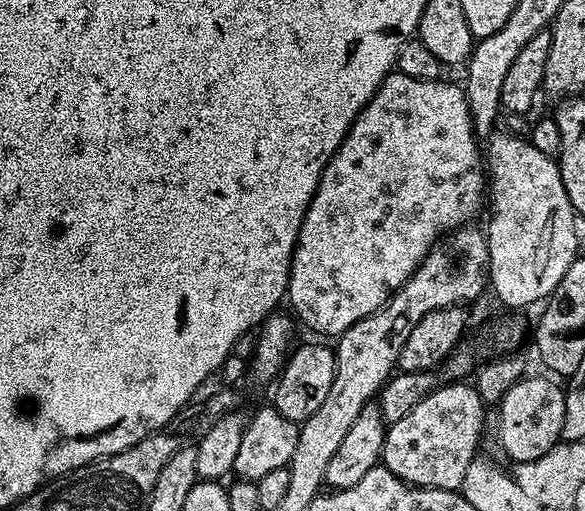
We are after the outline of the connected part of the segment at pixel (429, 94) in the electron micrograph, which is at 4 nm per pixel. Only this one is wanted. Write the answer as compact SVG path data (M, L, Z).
M395 70L389 72L388 77L381 82L376 93L370 98L368 105L352 123L348 137L328 159L327 166L322 170L322 178L318 182L318 190L304 215L296 249L292 255L292 269L286 293L287 303L292 303L291 311L295 319L299 323L301 320L306 327L313 328L314 331L321 332L324 336L339 337L341 332L350 330L354 322L377 312L412 277L414 270L418 270L418 266L424 261L428 251L435 246L441 236L454 232L457 228L471 225L475 221L472 219L479 214L480 207L483 204L485 207L486 204L486 168L482 163L481 145L479 148L476 143L478 143L478 137L476 128L472 124L470 106L463 87L459 83L451 84L447 78L419 80Z

